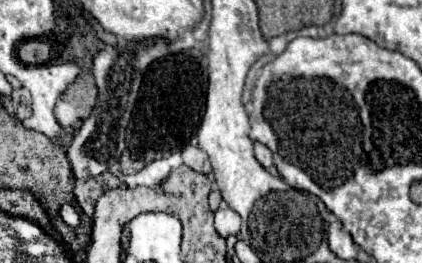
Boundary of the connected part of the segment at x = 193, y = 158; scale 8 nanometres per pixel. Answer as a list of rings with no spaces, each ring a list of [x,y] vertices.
[[[189,144],[189,146],[185,146],[185,148],[183,148],[181,156],[183,156],[183,162],[185,162],[191,170],[201,172],[201,174],[209,174],[209,172],[211,172],[209,156],[207,156],[201,148],[197,148],[197,146]]]

